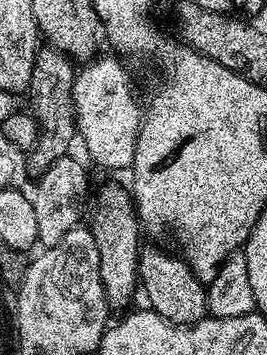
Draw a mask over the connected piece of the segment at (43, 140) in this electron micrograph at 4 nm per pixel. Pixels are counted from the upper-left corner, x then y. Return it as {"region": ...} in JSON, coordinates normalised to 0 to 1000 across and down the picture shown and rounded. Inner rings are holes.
{"region":[[[165,127],[139,141],[127,161],[127,206],[112,206],[112,239],[97,259],[97,276],[112,299],[112,321],[135,335],[146,358],[146,380],[120,417],[97,425],[105,493],[146,499],[202,465],[232,439],[258,434],[292,392],[285,366],[285,310],[270,293],[270,254],[292,200],[273,169],[240,146]]]}

